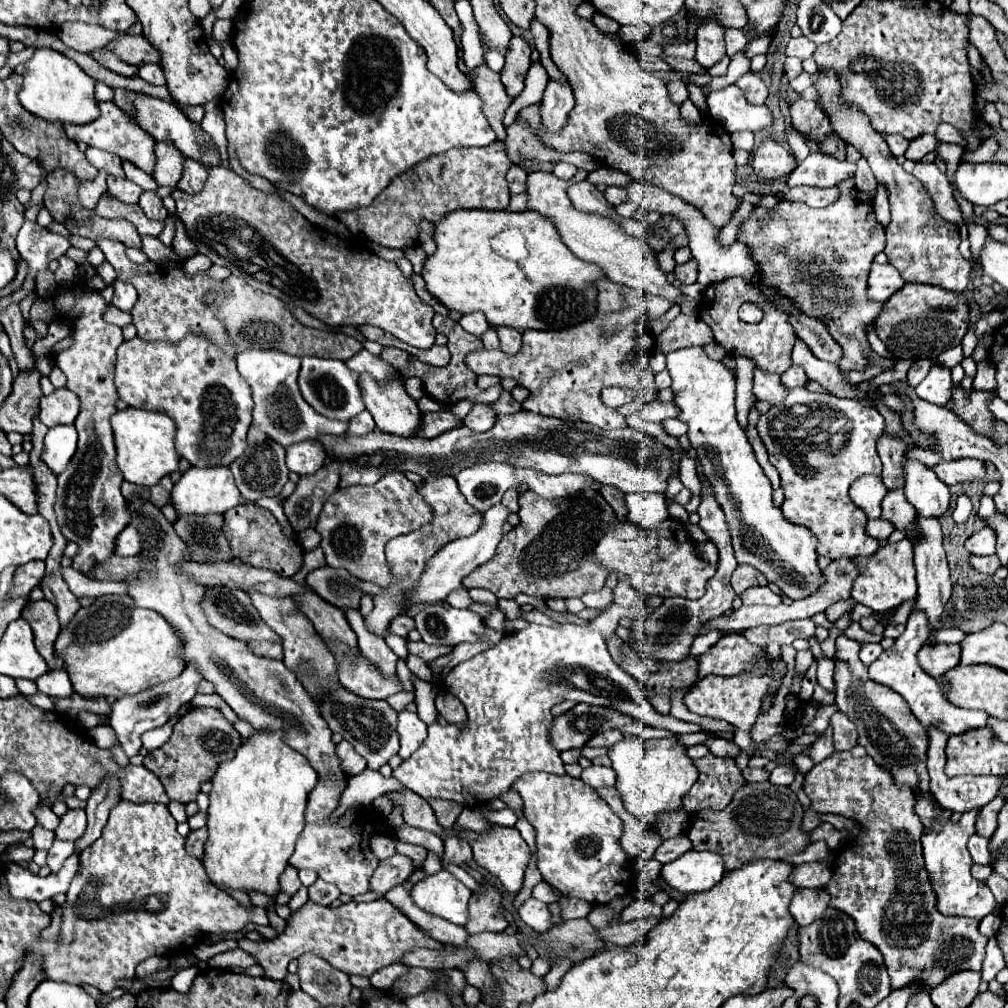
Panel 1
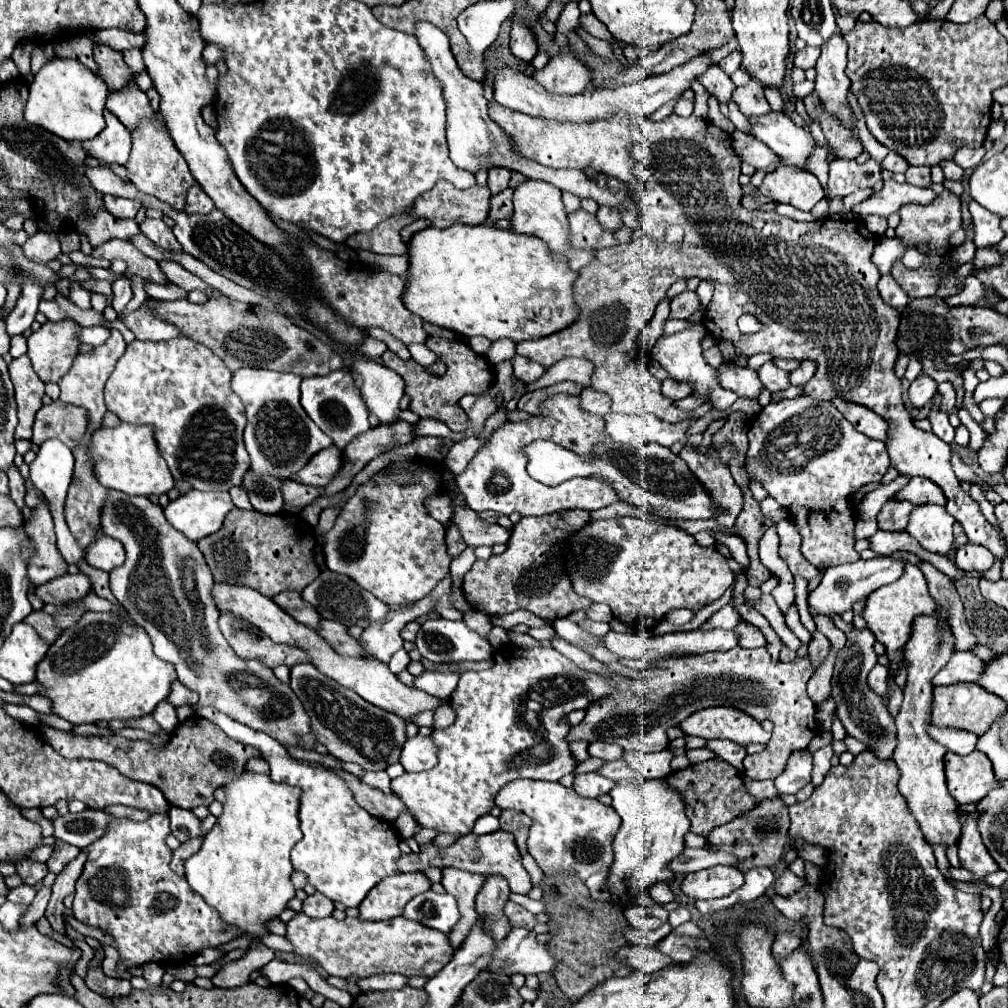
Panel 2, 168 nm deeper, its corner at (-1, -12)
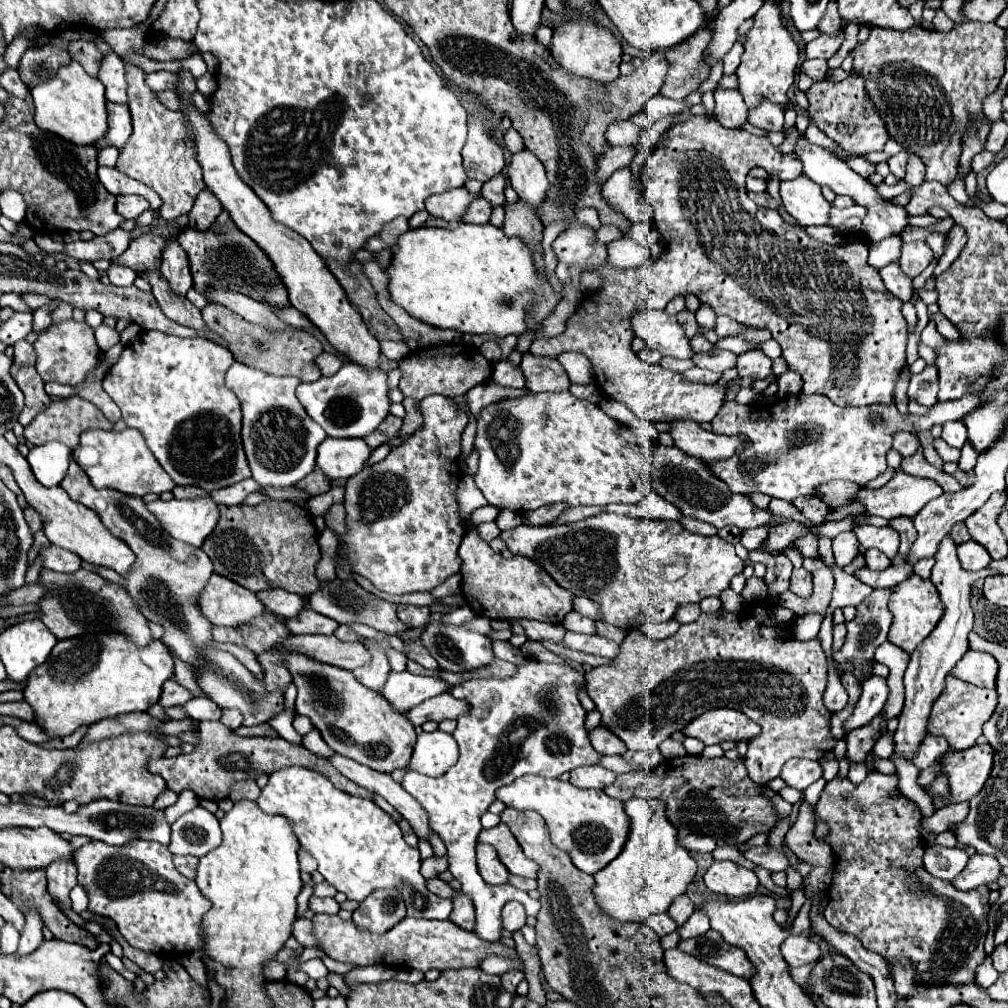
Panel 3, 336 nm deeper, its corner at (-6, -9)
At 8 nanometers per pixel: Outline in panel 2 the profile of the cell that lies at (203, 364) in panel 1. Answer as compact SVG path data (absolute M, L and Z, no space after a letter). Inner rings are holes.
M176 337L170 341L134 339L108 377L104 397L108 411L116 413L122 421L154 427L158 451L168 463L168 469L176 481L188 481L194 489L200 491L228 491L234 485L242 485L242 479L250 469L250 459L242 441L242 431L246 425L244 405L240 403L240 397L230 389L230 379L232 373L224 361L208 347L188 337Z

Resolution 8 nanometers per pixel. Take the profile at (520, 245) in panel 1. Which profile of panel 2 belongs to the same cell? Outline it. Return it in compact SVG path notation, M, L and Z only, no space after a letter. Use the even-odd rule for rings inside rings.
M452 225L448 229L436 229L436 227L428 227L428 229L422 229L418 231L410 243L408 243L408 261L410 261L410 267L408 267L408 281L406 281L406 289L404 289L404 305L408 307L408 311L416 313L418 317L422 317L424 321L428 323L434 323L438 327L444 327L444 329L450 329L458 335L464 335L464 337L474 337L474 335L482 335L490 341L498 341L498 339L512 339L516 343L520 343L522 339L540 339L540 337L546 337L546 335L552 335L564 327L568 327L574 319L576 319L576 301L572 297L572 285L578 277L578 273L574 273L568 263L562 263L562 261L556 261L548 255L548 247L544 241L540 241L538 237L530 237L530 235L520 235L520 233L512 233L512 231L504 231L504 229L498 229L494 225Z

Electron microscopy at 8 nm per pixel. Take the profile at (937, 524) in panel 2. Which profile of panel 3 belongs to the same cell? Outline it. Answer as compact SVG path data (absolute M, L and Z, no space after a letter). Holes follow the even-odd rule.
M945 536L939 544L939 550L935 554L935 566L931 572L931 582L935 584L941 602L943 602L943 616L937 624L937 628L927 636L925 642L917 646L917 650L911 654L909 666L905 670L905 706L899 716L899 726L895 730L895 752L909 760L913 752L917 750L917 744L921 744L921 736L927 732L927 718L931 712L933 700L941 694L945 676L951 672L951 668L961 660L961 656L967 652L967 634L973 628L973 610L970 606L971 586L979 578L1001 575L995 570L984 568L976 572L967 572L961 568L957 558L957 544L951 536Z

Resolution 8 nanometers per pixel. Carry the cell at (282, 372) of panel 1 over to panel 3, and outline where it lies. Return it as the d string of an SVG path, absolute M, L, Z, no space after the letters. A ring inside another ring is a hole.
M235 362L225 376L225 384L227 388L231 388L237 398L241 400L241 408L243 408L243 448L249 460L249 468L253 472L253 478L261 484L261 486L291 486L301 482L305 476L309 476L315 468L315 456L317 456L317 446L327 438L325 430L307 416L305 408L301 408L301 402L295 396L295 388L299 386L297 378L281 378L281 376L271 376L267 372L249 368L245 364Z

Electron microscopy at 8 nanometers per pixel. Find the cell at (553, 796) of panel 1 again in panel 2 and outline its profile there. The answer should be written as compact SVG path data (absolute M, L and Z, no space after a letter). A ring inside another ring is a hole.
M512 781L498 791L496 805L500 809L518 809L528 817L532 817L534 825L530 827L530 835L528 835L528 853L536 859L536 863L546 875L552 875L556 871L568 871L584 881L584 885L590 889L590 895L594 899L610 901L610 893L606 889L606 877L614 861L612 839L620 827L620 815L614 811L614 807L602 805L598 799L580 797L574 789L550 781Z

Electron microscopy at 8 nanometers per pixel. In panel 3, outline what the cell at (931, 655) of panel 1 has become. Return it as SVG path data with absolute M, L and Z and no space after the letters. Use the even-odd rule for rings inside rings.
M967 650L965 656L957 662L957 668L951 670L951 674L983 688L995 688L997 662L991 654Z

